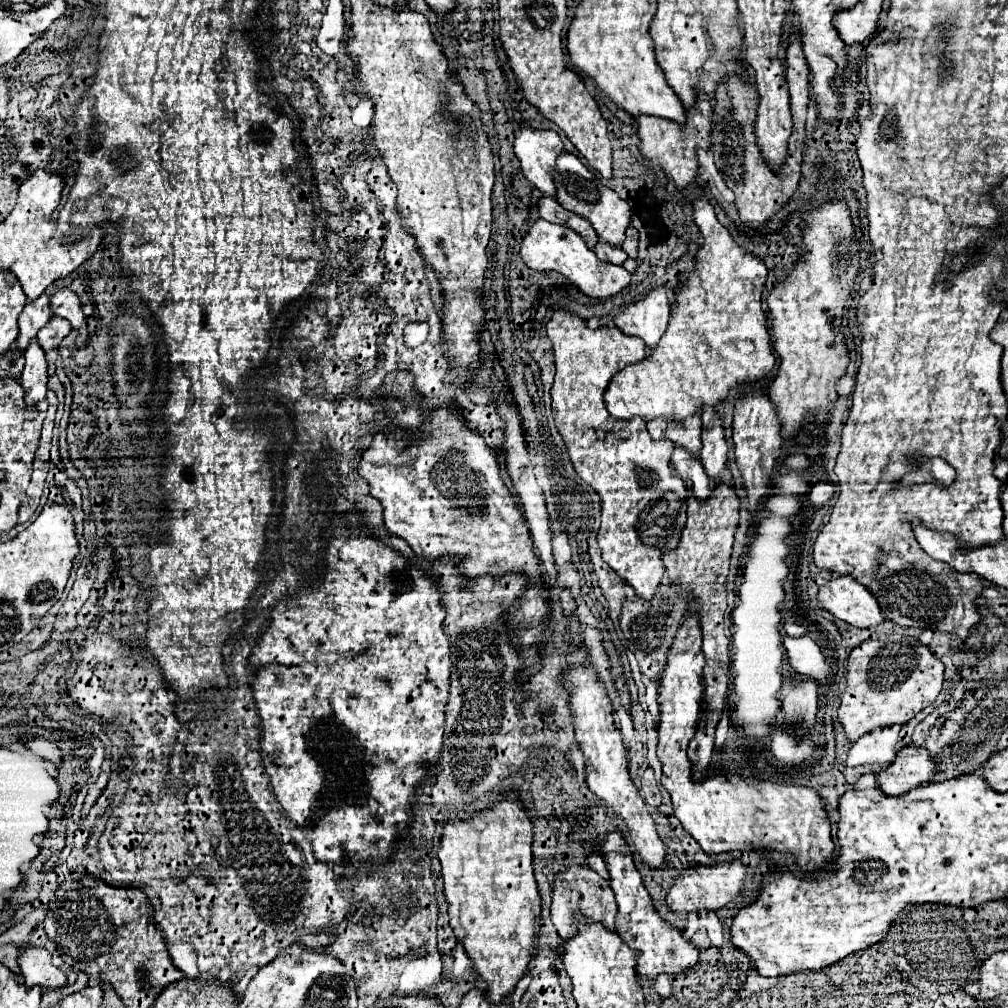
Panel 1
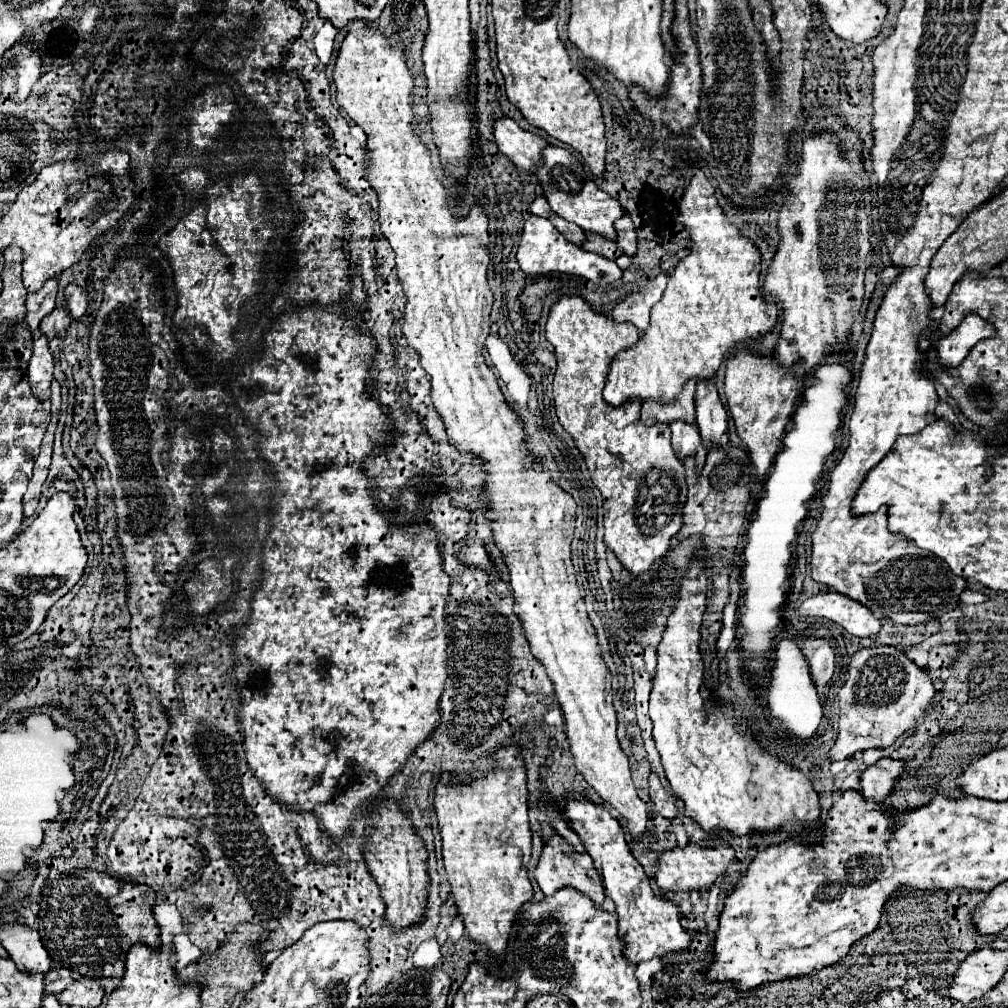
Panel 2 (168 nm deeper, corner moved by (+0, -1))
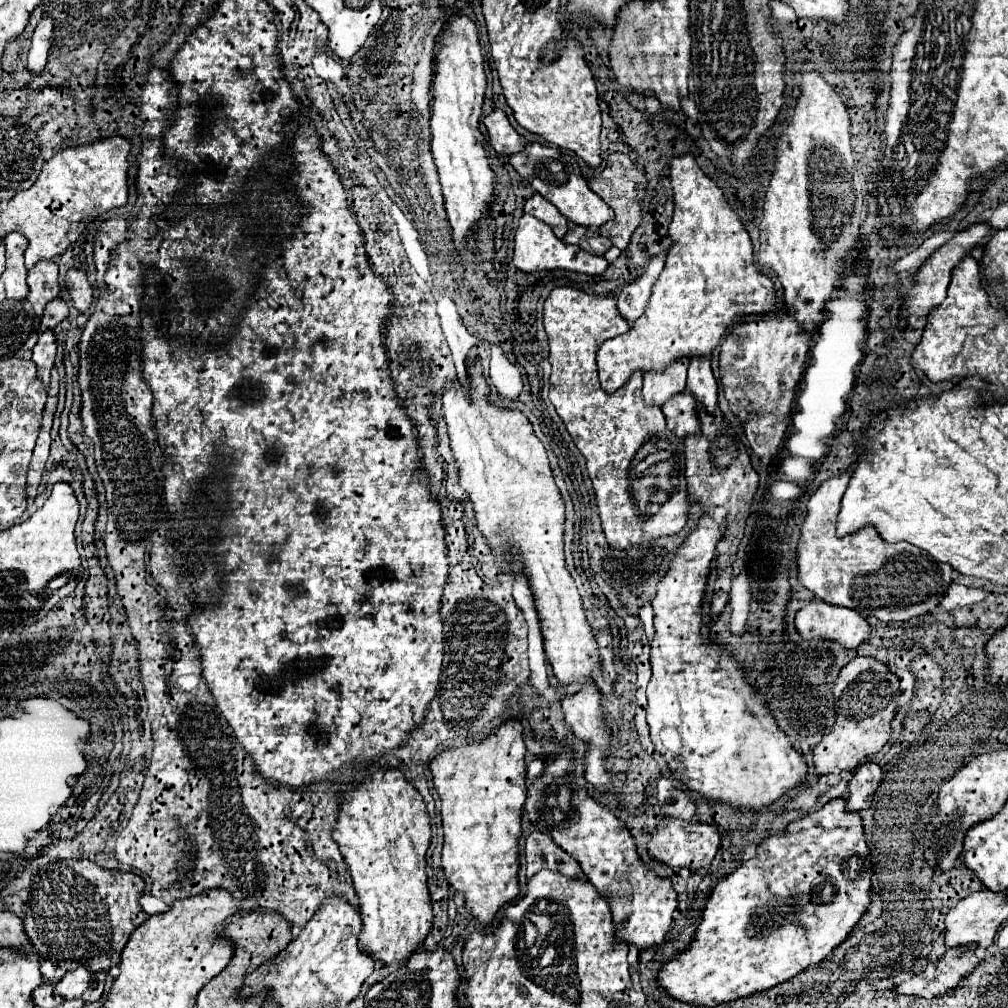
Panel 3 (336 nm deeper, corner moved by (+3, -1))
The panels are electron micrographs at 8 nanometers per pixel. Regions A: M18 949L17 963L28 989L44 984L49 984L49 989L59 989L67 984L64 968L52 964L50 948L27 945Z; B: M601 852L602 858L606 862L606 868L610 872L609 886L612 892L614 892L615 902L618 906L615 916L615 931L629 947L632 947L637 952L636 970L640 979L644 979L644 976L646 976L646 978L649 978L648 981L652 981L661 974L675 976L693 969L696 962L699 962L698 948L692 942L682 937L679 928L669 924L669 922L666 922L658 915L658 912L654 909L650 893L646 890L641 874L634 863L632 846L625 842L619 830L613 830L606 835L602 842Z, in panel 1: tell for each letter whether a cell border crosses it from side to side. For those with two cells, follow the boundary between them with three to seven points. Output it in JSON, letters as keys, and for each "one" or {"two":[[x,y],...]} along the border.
{"A":"one","B":"one"}

